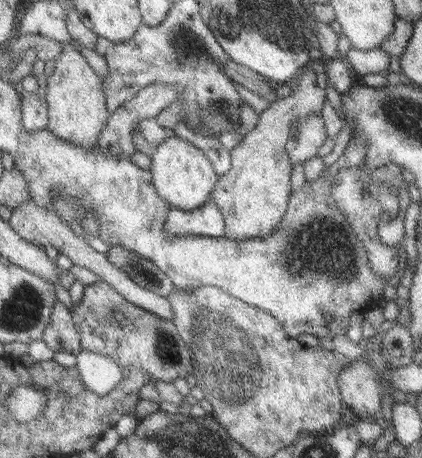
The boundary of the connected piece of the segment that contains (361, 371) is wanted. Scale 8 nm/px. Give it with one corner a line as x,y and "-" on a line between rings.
358,357
351,360
336,377
340,403
347,405
356,420
371,422
378,419
383,393
376,380
377,373
378,370

